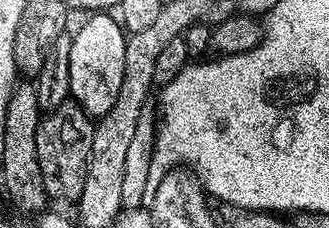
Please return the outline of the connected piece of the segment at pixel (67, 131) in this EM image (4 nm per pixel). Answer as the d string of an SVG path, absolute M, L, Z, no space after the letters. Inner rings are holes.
M63 105L57 111L49 112L41 120L36 129L36 157L39 159L47 200L77 204L80 193L84 193L86 162L90 156L93 136L94 127L91 120L76 105Z

